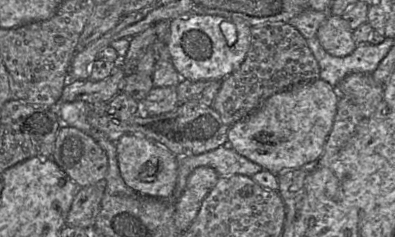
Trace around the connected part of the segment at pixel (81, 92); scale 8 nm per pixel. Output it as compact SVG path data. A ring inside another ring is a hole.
M117 65L113 73L100 81L82 80L66 84L63 88L61 101L86 103L109 102L121 92L123 79L127 75L124 68Z

